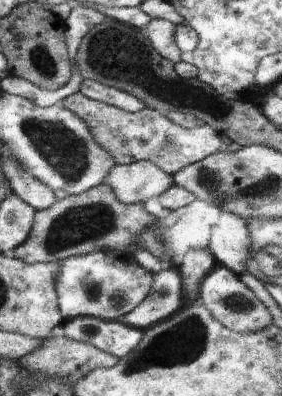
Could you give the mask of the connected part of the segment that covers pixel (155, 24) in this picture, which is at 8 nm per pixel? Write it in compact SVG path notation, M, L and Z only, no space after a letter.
M151 19L147 24L145 35L151 41L153 48L161 57L170 60L173 64L181 61L181 51L175 42L176 26L163 19Z

